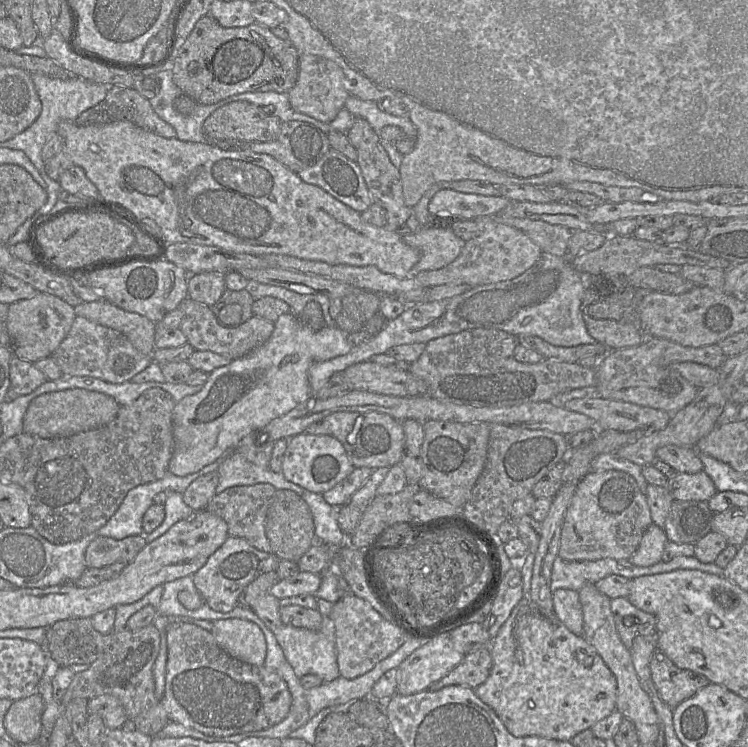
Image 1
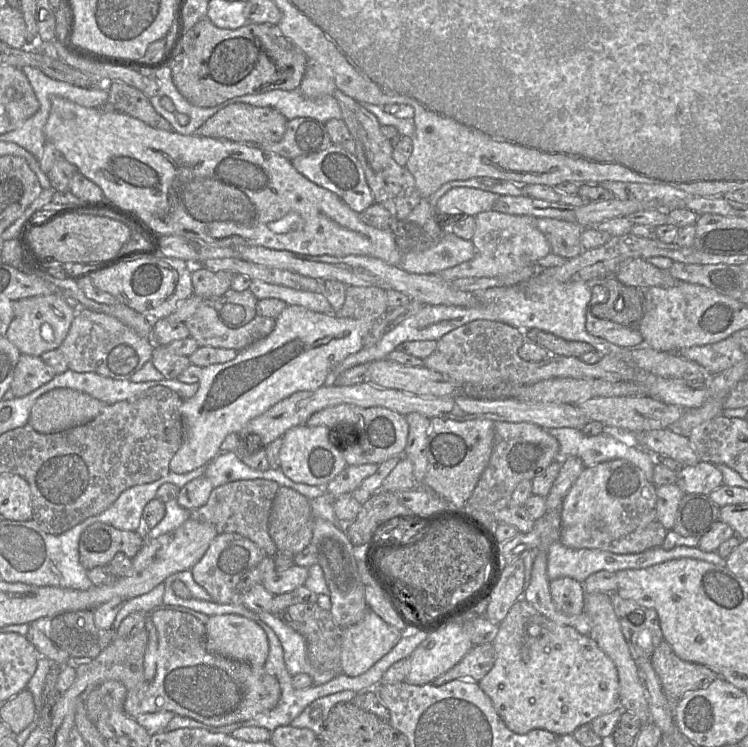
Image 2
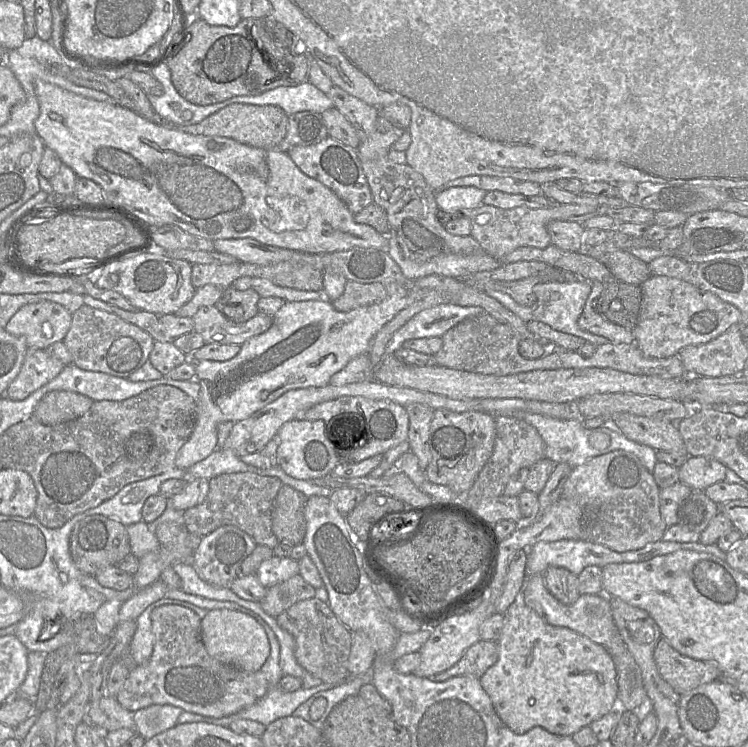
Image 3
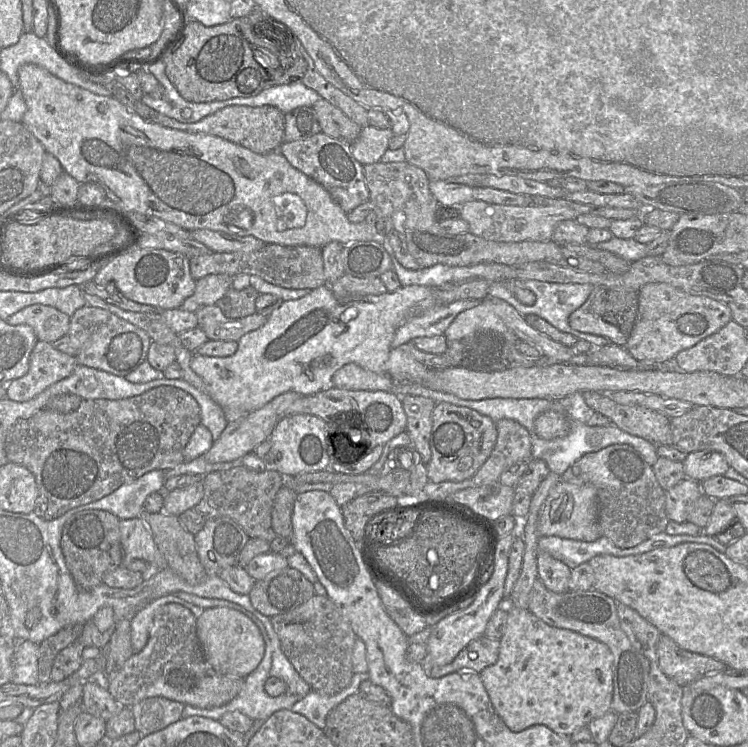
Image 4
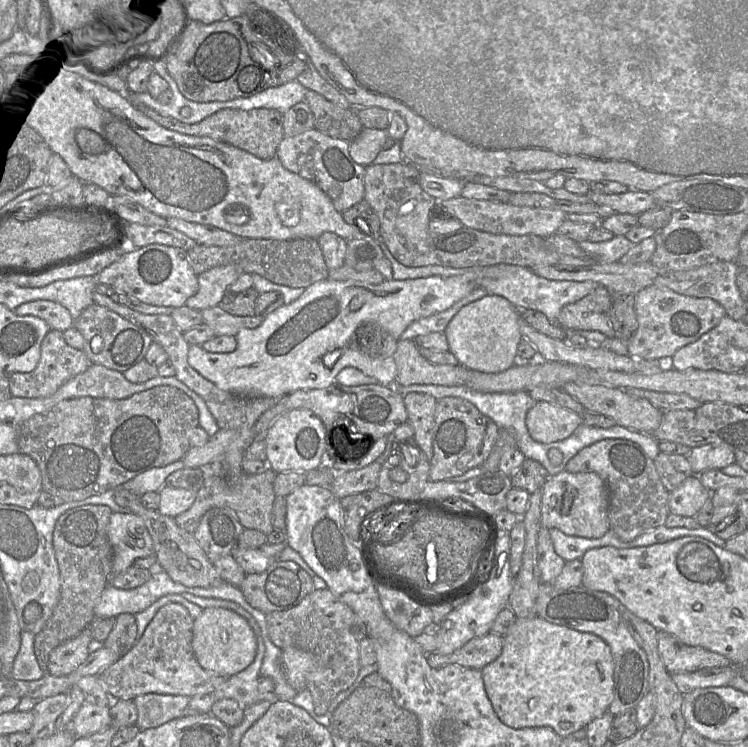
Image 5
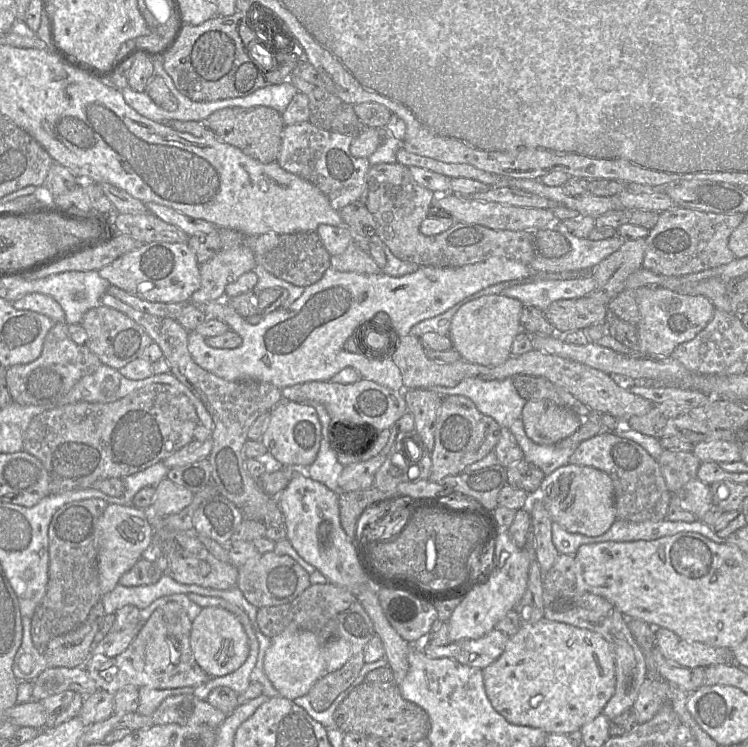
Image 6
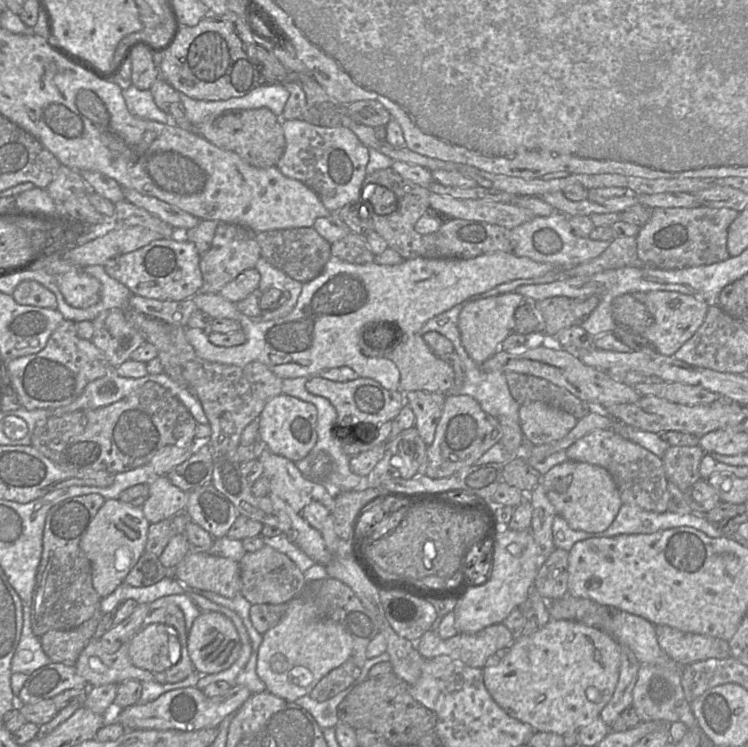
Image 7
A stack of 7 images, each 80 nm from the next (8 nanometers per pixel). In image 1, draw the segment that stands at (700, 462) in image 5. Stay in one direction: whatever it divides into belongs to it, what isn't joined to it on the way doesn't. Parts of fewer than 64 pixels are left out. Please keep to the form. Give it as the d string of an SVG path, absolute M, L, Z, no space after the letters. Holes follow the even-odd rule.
M704 470L695 474L678 473L669 478L666 487L675 501L708 502L717 493L714 482Z

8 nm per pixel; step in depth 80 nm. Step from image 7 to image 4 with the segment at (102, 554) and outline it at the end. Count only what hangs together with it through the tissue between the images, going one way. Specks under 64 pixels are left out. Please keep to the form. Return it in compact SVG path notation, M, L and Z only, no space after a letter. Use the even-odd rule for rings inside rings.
M141 518L120 520L119 529L123 550L122 565L128 564L134 559L140 559L148 564L155 564L159 569L167 568L165 558Z

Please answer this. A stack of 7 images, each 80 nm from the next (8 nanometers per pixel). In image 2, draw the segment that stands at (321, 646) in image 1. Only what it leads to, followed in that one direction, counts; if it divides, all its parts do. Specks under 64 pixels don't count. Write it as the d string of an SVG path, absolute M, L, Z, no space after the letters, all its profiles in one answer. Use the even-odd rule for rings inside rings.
M262 612L257 615L278 637L283 648L284 663L291 676L308 674L313 680L313 685L323 685L337 675L330 671L317 670L309 663L305 639L287 626L278 615L270 612Z

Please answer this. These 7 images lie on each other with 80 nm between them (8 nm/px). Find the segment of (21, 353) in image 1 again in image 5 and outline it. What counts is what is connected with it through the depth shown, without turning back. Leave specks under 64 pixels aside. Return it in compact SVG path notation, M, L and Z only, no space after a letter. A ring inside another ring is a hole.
M49 300L26 302L11 311L18 316L36 316L44 320L52 330L64 332L73 326L73 319L68 310L59 303Z

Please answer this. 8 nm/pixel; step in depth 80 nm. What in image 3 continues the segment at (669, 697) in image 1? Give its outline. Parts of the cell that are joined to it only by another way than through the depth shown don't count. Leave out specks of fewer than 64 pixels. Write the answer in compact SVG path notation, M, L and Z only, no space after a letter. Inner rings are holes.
M663 637L656 644L654 659L660 675L681 696L722 676L714 663L682 655Z

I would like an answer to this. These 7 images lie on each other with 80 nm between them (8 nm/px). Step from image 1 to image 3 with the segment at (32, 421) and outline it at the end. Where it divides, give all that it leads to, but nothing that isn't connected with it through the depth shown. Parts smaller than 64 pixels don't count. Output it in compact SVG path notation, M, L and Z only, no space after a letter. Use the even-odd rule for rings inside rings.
M55 390L37 404L32 417L44 425L57 425L83 415L94 401L77 392Z

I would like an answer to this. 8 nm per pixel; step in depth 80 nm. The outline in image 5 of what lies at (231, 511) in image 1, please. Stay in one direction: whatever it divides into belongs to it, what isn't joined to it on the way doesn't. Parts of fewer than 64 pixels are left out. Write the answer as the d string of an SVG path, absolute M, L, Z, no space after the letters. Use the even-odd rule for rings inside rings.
M267 468L260 474L243 473L234 486L229 486L218 476L206 472L206 478L197 490L197 495L192 506L174 517L175 522L185 531L193 534L203 515L213 507L228 507L235 511L239 522L245 529L261 531L265 535L270 534L274 529L271 523L272 507L275 500L273 488L277 473Z

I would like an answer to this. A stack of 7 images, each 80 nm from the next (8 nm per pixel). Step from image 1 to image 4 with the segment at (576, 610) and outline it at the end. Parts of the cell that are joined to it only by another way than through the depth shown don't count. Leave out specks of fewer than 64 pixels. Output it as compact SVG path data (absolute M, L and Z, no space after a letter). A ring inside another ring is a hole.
M537 550L537 571L538 578L548 590L554 593L570 591L568 582L571 569L548 553L539 550Z

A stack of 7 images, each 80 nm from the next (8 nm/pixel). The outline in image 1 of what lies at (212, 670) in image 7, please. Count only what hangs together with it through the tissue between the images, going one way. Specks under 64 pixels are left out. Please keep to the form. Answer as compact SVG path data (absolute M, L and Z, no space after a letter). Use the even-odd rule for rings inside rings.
M229 618L212 622L211 634L230 656L253 665L264 665L266 639L260 627L248 620Z

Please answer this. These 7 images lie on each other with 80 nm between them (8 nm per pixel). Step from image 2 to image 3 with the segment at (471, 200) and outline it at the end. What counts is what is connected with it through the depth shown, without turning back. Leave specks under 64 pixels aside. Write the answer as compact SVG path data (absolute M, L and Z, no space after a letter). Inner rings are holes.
M451 187L436 191L435 199L440 210L455 212L472 210L483 205L486 191L475 187Z

